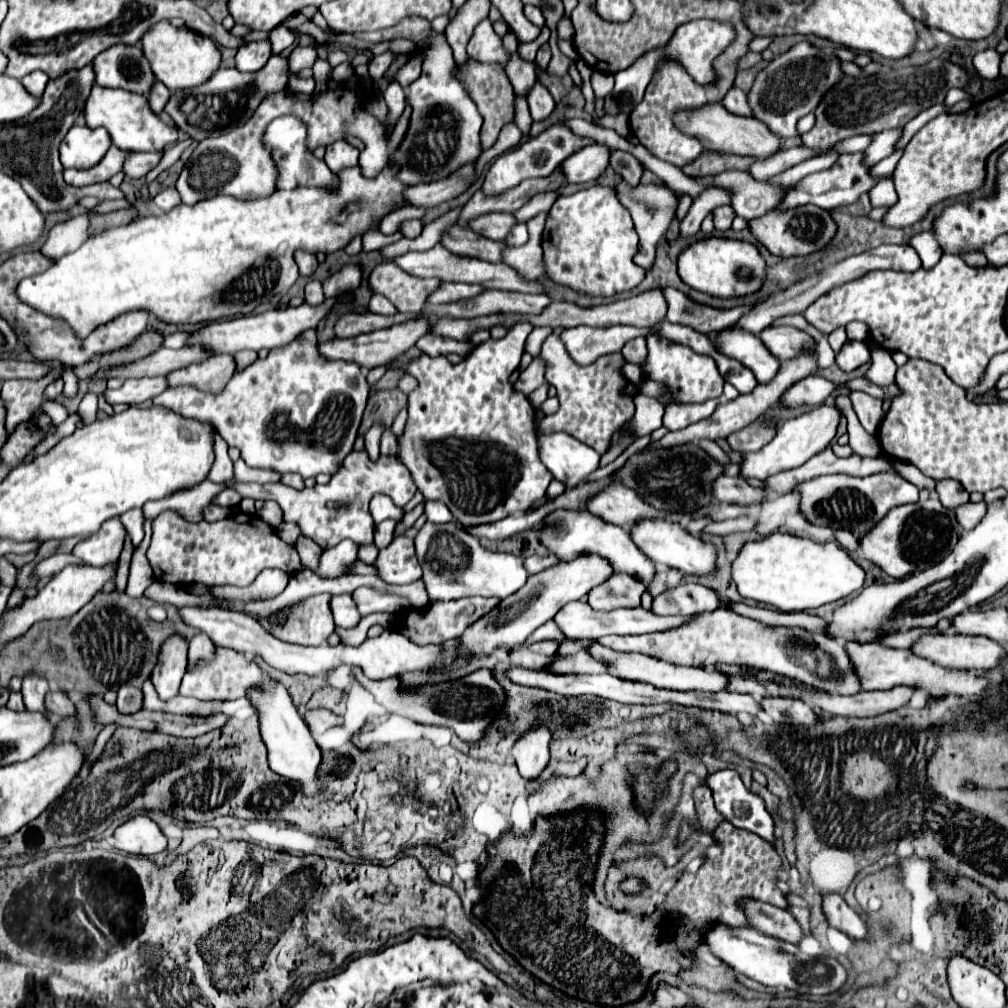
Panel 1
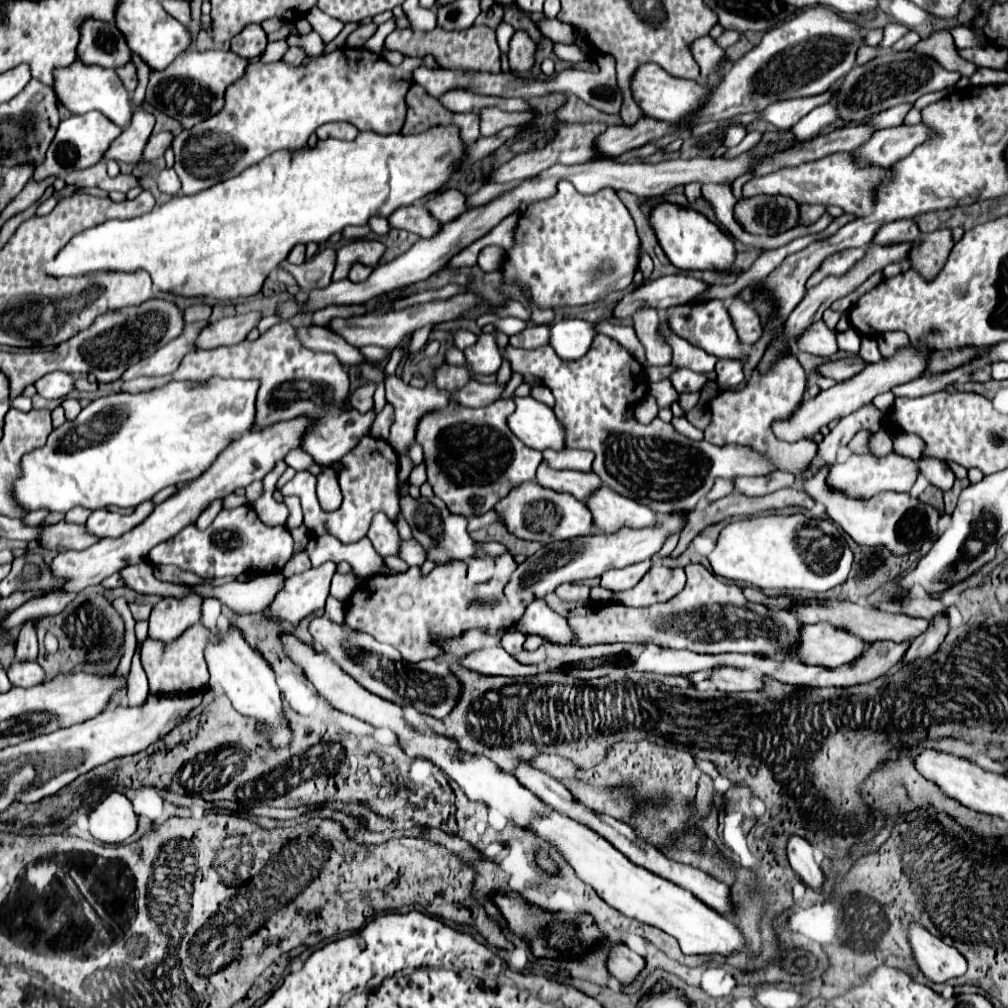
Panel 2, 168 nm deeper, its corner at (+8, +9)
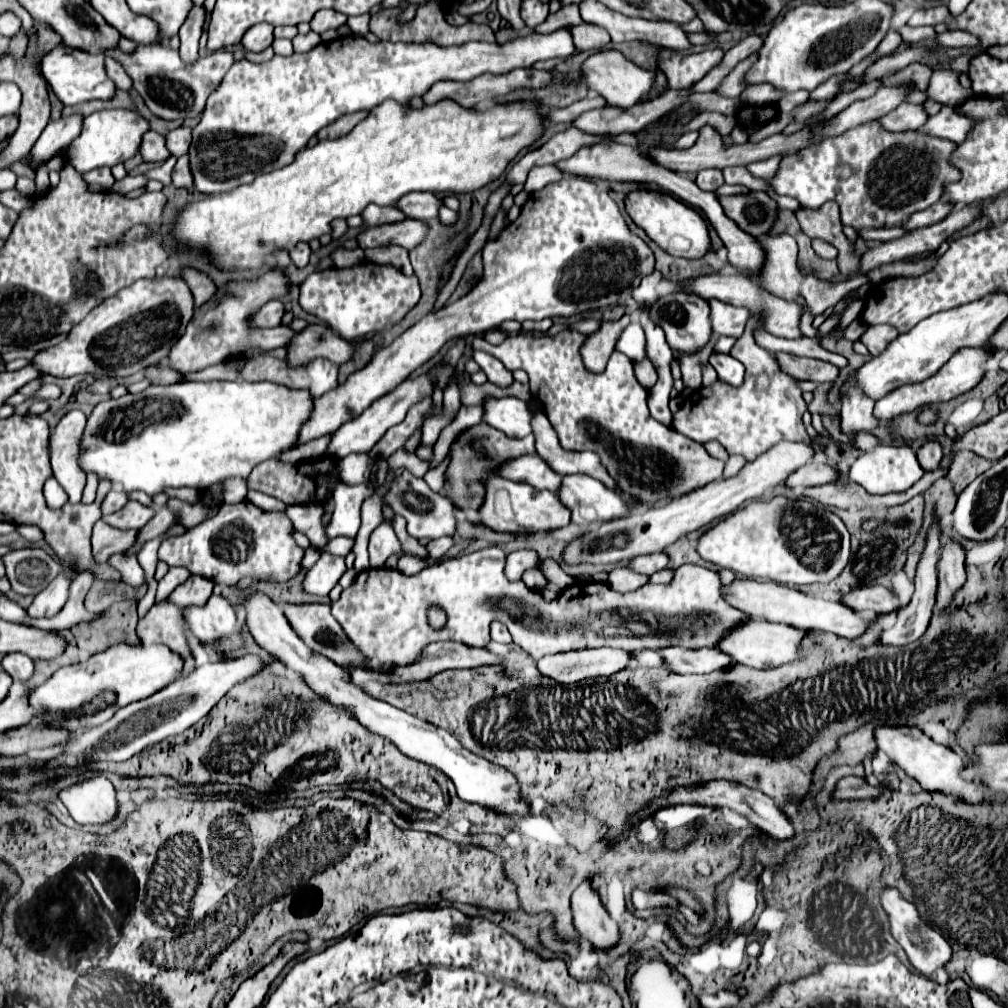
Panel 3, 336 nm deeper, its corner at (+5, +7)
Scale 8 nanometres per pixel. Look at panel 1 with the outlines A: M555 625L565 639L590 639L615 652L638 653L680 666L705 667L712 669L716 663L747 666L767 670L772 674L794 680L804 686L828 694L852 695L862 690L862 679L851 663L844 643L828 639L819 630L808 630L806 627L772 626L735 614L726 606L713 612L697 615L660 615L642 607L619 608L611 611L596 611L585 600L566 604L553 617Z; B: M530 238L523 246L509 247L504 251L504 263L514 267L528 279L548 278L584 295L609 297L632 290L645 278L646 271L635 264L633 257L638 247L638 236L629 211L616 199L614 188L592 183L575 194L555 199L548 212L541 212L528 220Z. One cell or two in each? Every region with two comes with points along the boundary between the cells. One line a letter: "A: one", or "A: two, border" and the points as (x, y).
A: two, border (696, 615), (688, 623), (663, 631), (637, 634), (609, 634), (604, 635), (598, 641)
B: two, border (548, 212), (541, 235), (545, 276)

